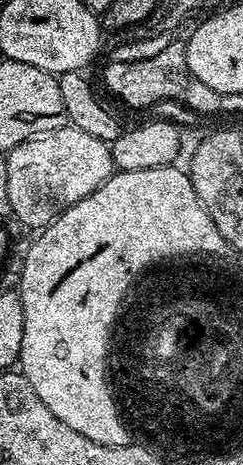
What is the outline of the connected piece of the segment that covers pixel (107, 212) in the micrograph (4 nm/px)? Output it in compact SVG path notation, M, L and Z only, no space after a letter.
M178 165L162 166L161 168L145 168L144 170L121 170L112 173L111 177L101 183L85 200L73 204L64 214L58 214L48 226L38 231L35 243L27 250L23 258L23 271L19 274L17 289L21 296L21 304L25 308L25 336L21 336L21 352L19 353L18 369L33 384L33 392L41 396L41 404L61 420L61 424L69 424L73 432L81 432L81 436L89 436L102 446L125 446L132 441L132 436L123 427L123 418L119 415L117 404L109 396L109 384L103 371L103 342L107 342L107 322L111 322L111 314L115 314L115 302L119 302L119 294L123 294L123 286L127 286L127 278L131 278L131 270L139 270L147 258L155 258L155 254L172 254L174 250L215 250L221 252L227 242L217 232L217 224L209 220L209 212L197 200L197 192L191 183L191 175L186 169L178 170Z

